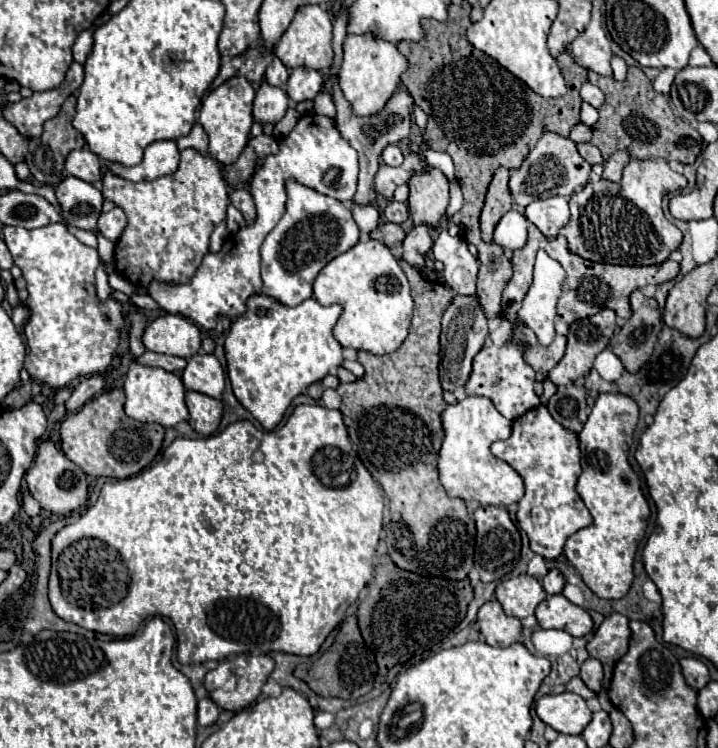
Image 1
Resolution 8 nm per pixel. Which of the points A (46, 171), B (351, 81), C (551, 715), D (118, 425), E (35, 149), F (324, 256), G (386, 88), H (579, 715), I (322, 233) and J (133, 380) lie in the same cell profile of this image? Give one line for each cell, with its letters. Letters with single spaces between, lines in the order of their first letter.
A E
B G
C H
D
F I
J

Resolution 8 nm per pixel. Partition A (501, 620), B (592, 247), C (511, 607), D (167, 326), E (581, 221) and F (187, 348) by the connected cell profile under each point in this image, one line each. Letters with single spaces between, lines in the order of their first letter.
A
B E
C
D F

